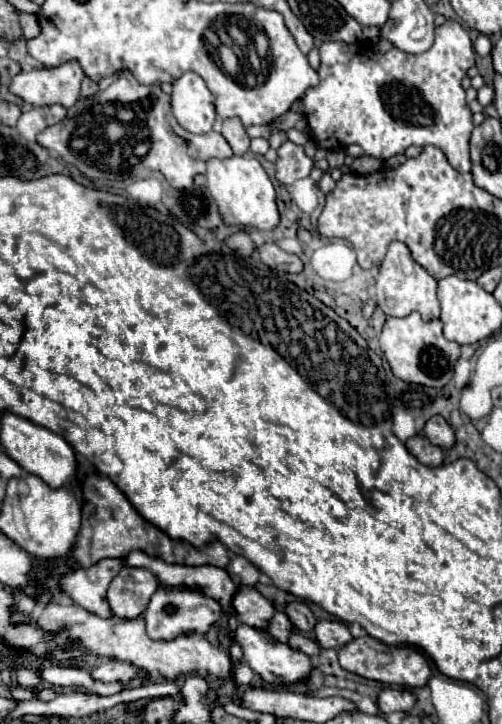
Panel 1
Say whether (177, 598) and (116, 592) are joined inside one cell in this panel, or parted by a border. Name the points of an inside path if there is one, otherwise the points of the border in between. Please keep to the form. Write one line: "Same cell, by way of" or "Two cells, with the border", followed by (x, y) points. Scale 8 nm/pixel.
Two cells, with the border (143, 616), (143, 614), (146, 612), (146, 609), (148, 608), (148, 605), (150, 604), (150, 599), (154, 596), (154, 593), (160, 587)

